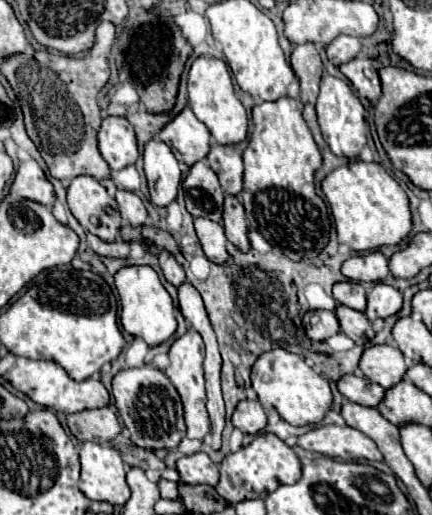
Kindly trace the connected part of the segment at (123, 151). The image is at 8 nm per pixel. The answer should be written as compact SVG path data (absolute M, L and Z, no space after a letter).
M121 116L105 118L99 128L97 140L99 152L111 170L121 170L129 164L135 164L139 152L133 126L127 122L127 118Z

